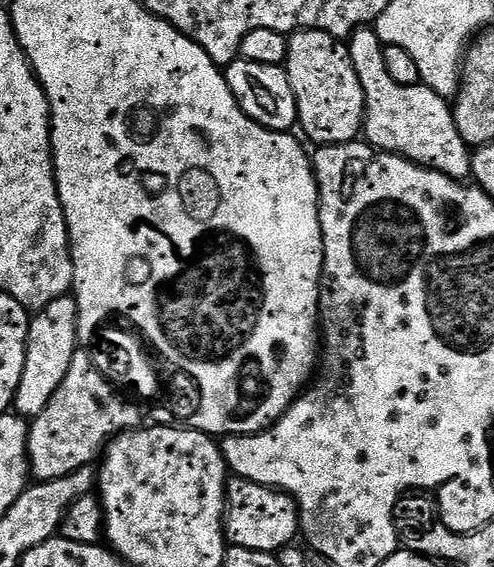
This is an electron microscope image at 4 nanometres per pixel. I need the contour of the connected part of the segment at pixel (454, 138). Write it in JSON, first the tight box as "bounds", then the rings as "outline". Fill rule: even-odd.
{"bounds":[346,28,473,183],"outline":[[[375,28],[355,29],[346,44],[364,92],[363,140],[382,153],[395,153],[423,169],[432,169],[461,183],[467,182],[472,175],[473,150],[456,130],[453,106],[423,83],[394,83],[386,71],[384,45]]]}

